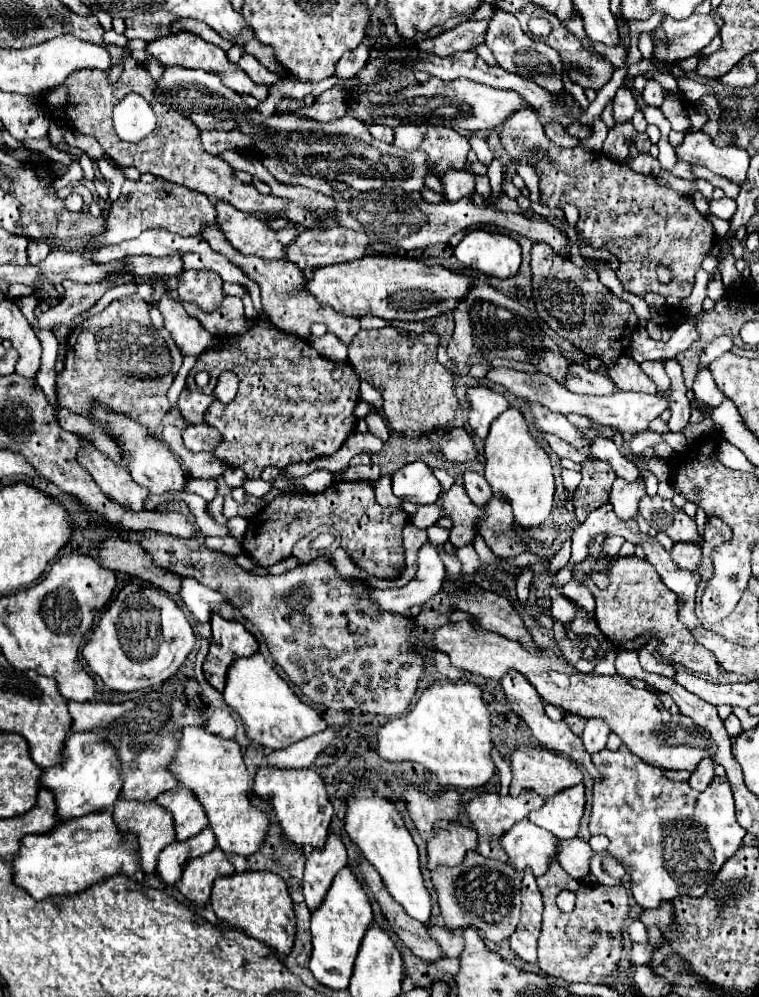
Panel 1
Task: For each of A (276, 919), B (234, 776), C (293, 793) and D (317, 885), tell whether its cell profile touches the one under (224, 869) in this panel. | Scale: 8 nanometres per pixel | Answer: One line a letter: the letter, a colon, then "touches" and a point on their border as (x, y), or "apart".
A: touches (217, 879)
B: touches (221, 849)
C: apart
D: apart

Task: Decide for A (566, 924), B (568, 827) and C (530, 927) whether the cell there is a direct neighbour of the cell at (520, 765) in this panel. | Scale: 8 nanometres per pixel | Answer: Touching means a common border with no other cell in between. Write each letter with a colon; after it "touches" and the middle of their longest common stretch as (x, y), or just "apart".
A: apart
B: touches (563, 788)
C: apart

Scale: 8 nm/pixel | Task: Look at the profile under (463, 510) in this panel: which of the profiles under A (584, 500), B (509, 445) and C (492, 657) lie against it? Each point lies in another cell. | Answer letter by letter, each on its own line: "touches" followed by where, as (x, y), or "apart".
A: apart
B: apart
C: apart

